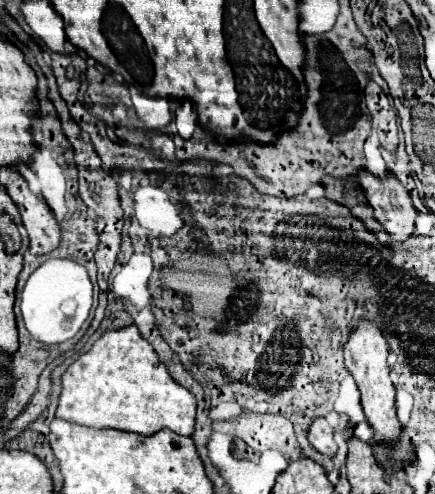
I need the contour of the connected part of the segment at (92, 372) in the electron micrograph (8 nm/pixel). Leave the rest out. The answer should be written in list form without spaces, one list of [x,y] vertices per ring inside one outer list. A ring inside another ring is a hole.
[[[132,324],[102,334],[94,346],[64,372],[56,416],[90,428],[116,428],[142,436],[152,436],[164,428],[192,436],[196,398],[172,380],[166,366],[158,360],[156,350]]]

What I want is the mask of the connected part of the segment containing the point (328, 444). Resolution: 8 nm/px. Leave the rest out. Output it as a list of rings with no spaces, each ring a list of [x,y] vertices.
[[[324,418],[314,420],[314,424],[310,426],[310,432],[308,432],[308,440],[324,456],[334,456],[338,452],[334,434],[332,434],[332,426]]]

